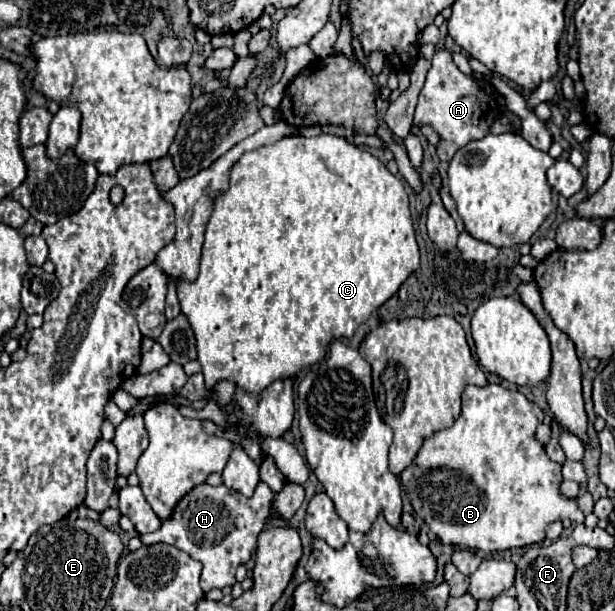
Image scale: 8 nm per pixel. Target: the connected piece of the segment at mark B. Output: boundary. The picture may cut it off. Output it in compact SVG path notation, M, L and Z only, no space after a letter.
M468 385L464 389L462 413L456 423L428 437L414 463L400 475L414 511L444 545L504 551L542 541L544 529L552 521L568 517L574 523L584 523L584 513L578 509L576 501L562 497L558 491L562 481L560 465L546 455L544 447L534 437L542 419L544 411L534 401L528 401L520 391L510 391L502 385Z

